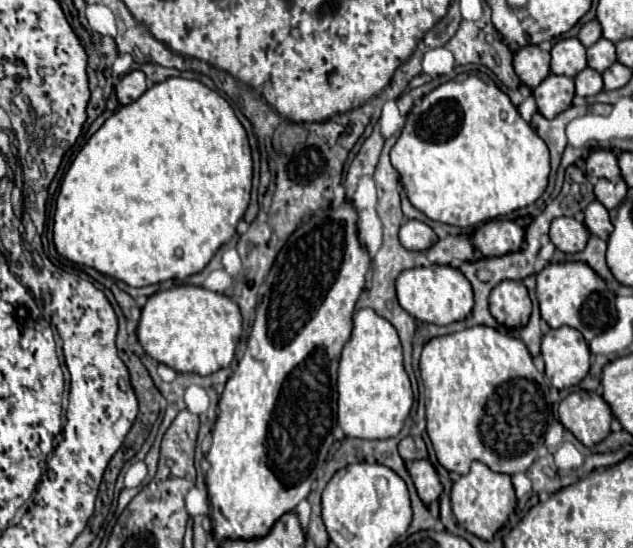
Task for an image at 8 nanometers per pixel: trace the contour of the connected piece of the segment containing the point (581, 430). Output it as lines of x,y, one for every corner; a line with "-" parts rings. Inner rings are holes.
575,390
559,404
559,422
585,446
601,442
609,434
611,408
597,392

